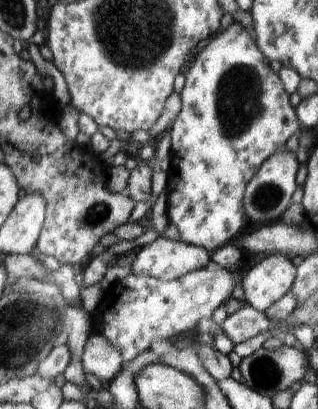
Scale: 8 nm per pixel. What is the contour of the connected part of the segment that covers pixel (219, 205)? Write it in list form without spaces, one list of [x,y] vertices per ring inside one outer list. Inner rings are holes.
[[[238,22],[230,25],[221,34],[218,34],[216,38],[210,39],[208,43],[204,43],[196,53],[196,57],[193,58],[192,65],[188,67],[188,73],[184,73],[186,79],[186,85],[180,93],[182,98],[182,110],[178,113],[178,117],[170,124],[170,136],[172,137],[172,149],[168,153],[170,158],[170,167],[166,172],[166,212],[169,225],[174,225],[178,229],[179,239],[181,242],[185,242],[191,245],[196,245],[207,250],[207,253],[212,255],[219,248],[223,248],[224,243],[228,244],[228,241],[238,235],[238,231],[242,231],[244,227],[244,191],[246,185],[252,180],[252,177],[256,175],[258,169],[262,166],[262,163],[272,156],[272,153],[276,151],[282,151],[286,147],[286,141],[290,135],[298,133],[300,129],[300,123],[298,123],[299,117],[296,117],[292,105],[290,105],[290,99],[288,99],[288,93],[284,91],[282,87],[282,81],[278,77],[278,73],[274,73],[270,69],[270,63],[266,61],[266,55],[262,55],[258,51],[258,43],[252,39],[250,31],[246,27]]]

